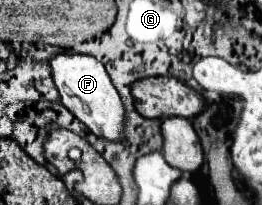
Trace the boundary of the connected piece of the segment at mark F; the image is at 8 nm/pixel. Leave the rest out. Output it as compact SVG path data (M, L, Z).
M59 52L53 58L49 58L49 68L53 82L59 90L61 104L77 118L81 120L93 134L109 140L119 140L123 134L123 120L125 110L121 96L111 84L109 74L105 72L105 66L87 54L65 54Z

